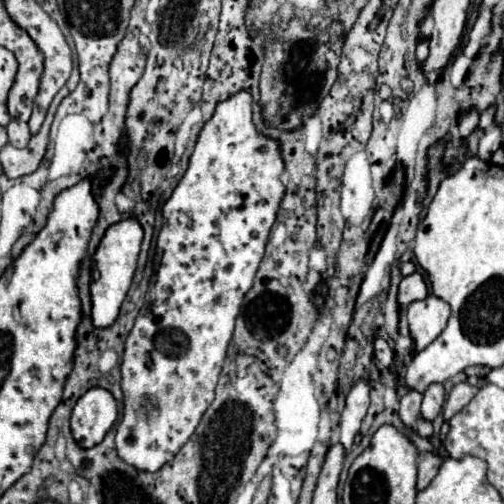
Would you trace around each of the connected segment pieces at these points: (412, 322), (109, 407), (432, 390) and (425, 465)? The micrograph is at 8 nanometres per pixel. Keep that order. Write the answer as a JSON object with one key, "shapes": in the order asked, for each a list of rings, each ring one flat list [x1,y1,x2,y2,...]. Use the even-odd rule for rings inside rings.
{"shapes":[[[429,295,409,305,407,309,409,331,415,343,415,351,423,351,429,343,433,343,441,335,441,331,447,325,449,313,451,313,451,307,435,295]],[[93,387,73,407,71,413,73,439,83,449,99,445,115,421,117,403,113,395,103,387]],[[433,383,429,389,423,393,423,405,421,405,421,417,433,421,445,403,445,387,443,383]],[[429,451,429,453,421,453,419,457,419,475,417,475,417,489,425,489,433,477,437,475,439,467,441,467,443,459,439,453]]]}

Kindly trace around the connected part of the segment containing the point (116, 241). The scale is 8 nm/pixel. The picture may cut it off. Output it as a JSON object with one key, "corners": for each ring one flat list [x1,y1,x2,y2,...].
{"corners":[[135,219,119,221,105,231,105,237,101,239,101,243,93,255,95,265,101,273,99,279,91,283,91,305,93,305,91,319,93,319,95,327,105,329,105,327,113,325,113,321,117,319,119,307,121,307,121,303,123,303,123,299,131,287,133,275,135,275,137,257,141,251,141,241,143,241,143,229]]}

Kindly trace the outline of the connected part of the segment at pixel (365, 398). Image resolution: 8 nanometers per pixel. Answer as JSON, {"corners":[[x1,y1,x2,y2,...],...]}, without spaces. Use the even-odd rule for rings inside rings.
{"corners":[[359,379,353,383,347,395,347,405,341,413,341,443,345,449,353,445,353,439,359,433,367,409,369,409,369,381]]}

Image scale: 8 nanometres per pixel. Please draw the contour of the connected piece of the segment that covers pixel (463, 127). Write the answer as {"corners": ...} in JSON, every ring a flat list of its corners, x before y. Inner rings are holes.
{"corners":[[469,111,467,115,463,115,463,119,459,121,459,133,463,139,467,139,475,129,477,129,477,123,479,123,479,115,477,111]]}

